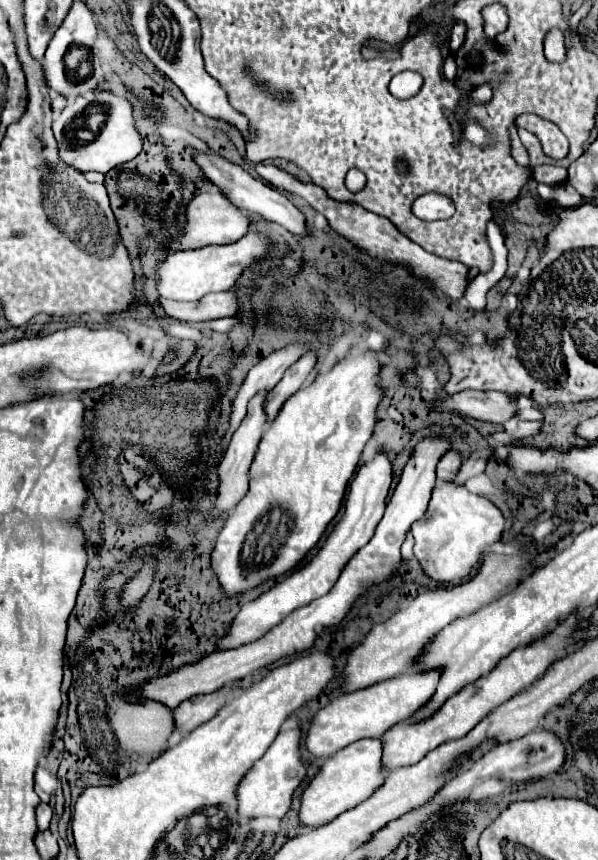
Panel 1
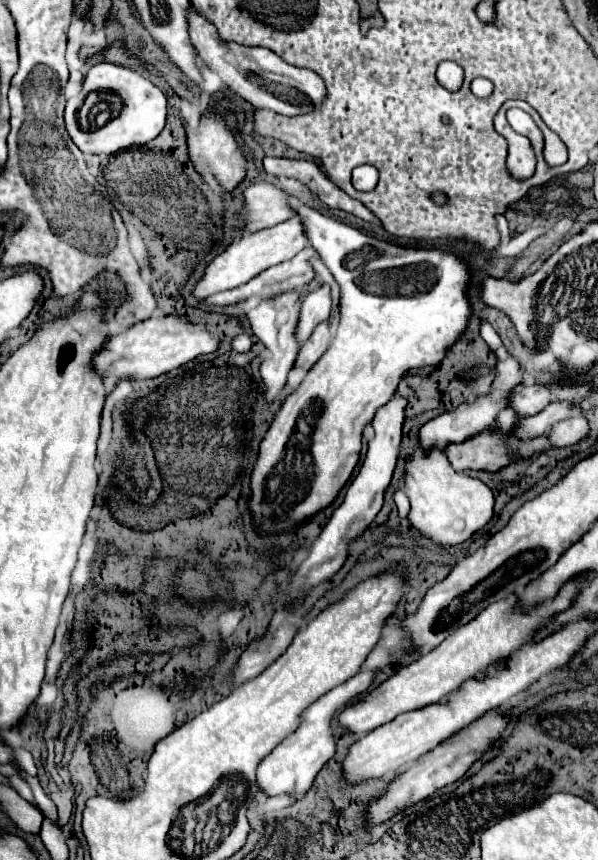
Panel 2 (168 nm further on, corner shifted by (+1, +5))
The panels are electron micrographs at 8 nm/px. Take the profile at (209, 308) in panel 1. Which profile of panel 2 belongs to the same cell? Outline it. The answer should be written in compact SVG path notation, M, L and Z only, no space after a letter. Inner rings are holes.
M306 248L300 254L296 254L292 260L282 262L282 264L258 274L254 280L250 280L242 288L236 288L230 292L220 292L220 294L206 298L206 304L226 306L226 304L236 304L240 300L246 300L250 296L270 298L270 296L300 288L300 286L308 284L310 280L314 280L314 276L316 276L314 268L312 268L314 258L318 258L318 252L314 248Z

